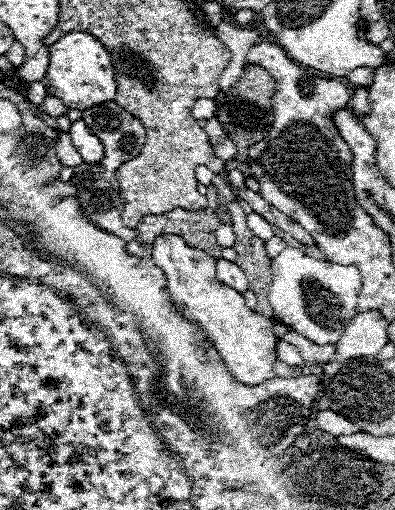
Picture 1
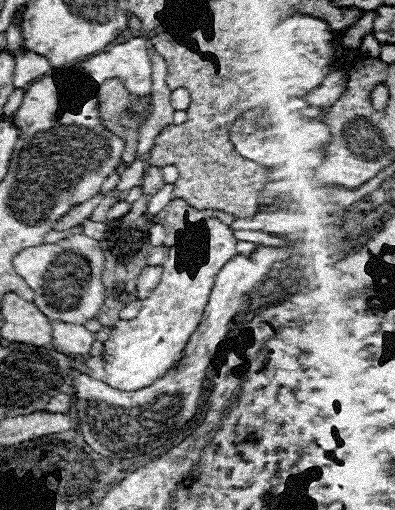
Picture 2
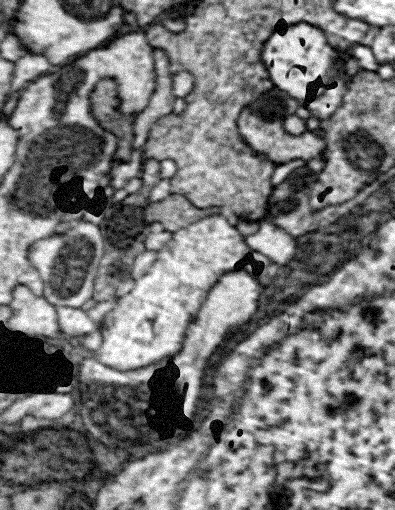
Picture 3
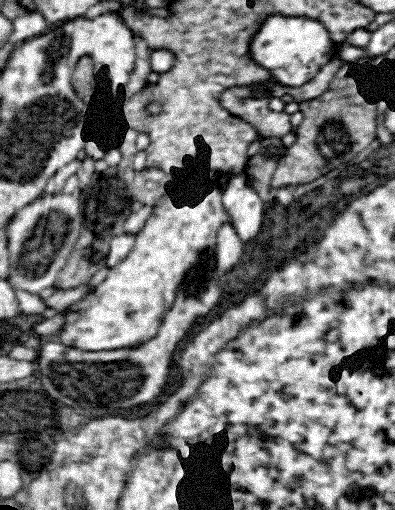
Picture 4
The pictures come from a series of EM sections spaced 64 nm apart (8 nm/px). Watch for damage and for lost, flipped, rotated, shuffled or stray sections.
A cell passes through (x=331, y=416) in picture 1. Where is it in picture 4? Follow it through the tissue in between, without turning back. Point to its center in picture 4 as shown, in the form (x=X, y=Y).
(x=20, y=353)

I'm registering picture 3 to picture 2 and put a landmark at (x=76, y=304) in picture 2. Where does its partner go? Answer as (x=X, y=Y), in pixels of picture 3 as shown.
(x=77, y=288)

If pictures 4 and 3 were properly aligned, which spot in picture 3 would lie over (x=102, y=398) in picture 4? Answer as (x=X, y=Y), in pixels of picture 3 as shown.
(x=141, y=434)

